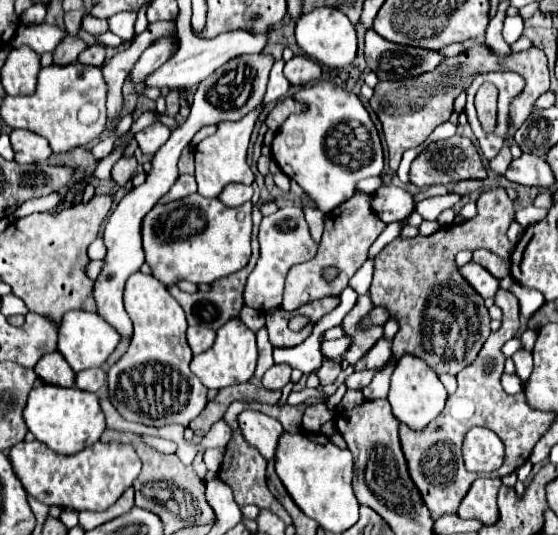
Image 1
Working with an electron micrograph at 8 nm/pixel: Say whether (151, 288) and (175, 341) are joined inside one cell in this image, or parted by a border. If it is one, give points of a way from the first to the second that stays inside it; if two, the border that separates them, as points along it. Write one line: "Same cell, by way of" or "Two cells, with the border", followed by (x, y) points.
Same cell, by way of (164, 313)

